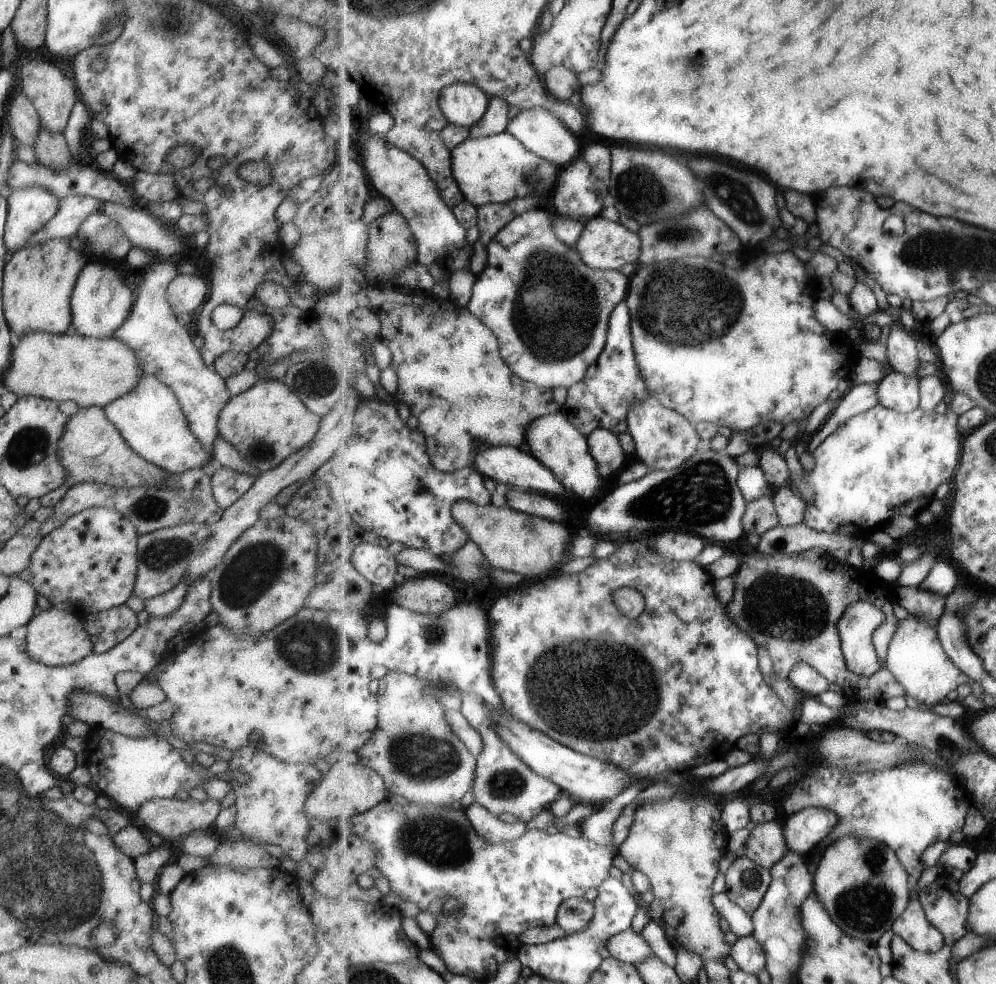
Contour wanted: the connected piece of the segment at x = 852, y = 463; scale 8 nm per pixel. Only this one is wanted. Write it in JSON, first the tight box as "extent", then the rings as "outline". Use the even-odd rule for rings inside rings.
{"extent":[804,404,965,536],"outline":[[[884,404],[850,418],[814,453],[817,468],[805,471],[804,481],[814,488],[816,494],[815,500],[809,503],[804,523],[816,531],[856,536],[881,530],[896,516],[920,514],[932,504],[934,494],[945,483],[951,482],[959,471],[965,444],[959,418],[958,414],[949,411],[938,414],[923,407],[911,414],[900,413]]]}

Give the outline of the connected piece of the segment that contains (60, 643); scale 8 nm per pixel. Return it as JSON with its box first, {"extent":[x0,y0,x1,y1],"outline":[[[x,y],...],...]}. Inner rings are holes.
{"extent":[27,608,93,667],"outline":[[[56,608],[43,611],[28,622],[27,654],[35,662],[48,667],[66,667],[81,662],[93,653],[91,637],[84,629],[82,618]]]}

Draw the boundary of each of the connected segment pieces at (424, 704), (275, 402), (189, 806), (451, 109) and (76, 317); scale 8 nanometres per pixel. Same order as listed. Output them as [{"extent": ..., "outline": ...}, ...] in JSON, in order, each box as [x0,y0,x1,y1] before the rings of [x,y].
[{"extent":[360,671,479,807],"outline":[[[382,671],[377,676],[377,682],[382,686],[380,728],[376,736],[370,740],[370,744],[360,750],[362,762],[376,768],[384,776],[384,780],[388,780],[392,792],[406,796],[409,802],[424,805],[442,804],[451,807],[458,800],[463,800],[474,788],[479,758],[471,752],[459,734],[454,732],[446,716],[447,707],[435,693],[432,693],[436,685],[418,676],[399,671]]]},{"extent":[217,379,321,473],"outline":[[[262,379],[249,390],[231,396],[220,412],[217,430],[220,439],[232,444],[252,467],[264,473],[306,447],[318,433],[320,424],[321,417],[310,412],[282,380]]]},{"extent":[137,797,222,839],"outline":[[[191,797],[186,801],[153,799],[137,811],[140,822],[165,839],[184,838],[197,832],[207,832],[222,811],[221,802],[209,798],[199,802]]]},{"extent":[442,83,491,129],"outline":[[[457,83],[443,91],[442,111],[450,123],[472,129],[487,116],[491,98],[478,85]]]},{"extent":[70,262,132,339],"outline":[[[88,262],[80,272],[72,297],[70,298],[72,325],[78,331],[77,335],[104,339],[114,337],[116,330],[130,316],[132,310],[132,290],[124,284],[118,272],[110,266]]]}]

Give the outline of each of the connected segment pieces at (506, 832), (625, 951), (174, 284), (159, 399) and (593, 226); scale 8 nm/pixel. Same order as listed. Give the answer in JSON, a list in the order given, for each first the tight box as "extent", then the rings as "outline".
[{"extent":[467,802,529,843],"outline":[[[480,802],[470,806],[467,812],[479,832],[493,843],[512,841],[514,838],[520,838],[520,834],[524,835],[529,830],[528,822],[521,819],[518,820],[518,824],[505,822]]]},{"extent":[608,928,656,966],"outline":[[[633,928],[612,936],[608,942],[608,949],[614,957],[636,966],[656,954],[652,944]]]},{"extent":[165,275,208,314],"outline":[[[177,275],[168,284],[165,298],[172,313],[194,314],[208,298],[208,284],[198,275]]]},{"extent":[103,374,213,474],"outline":[[[143,374],[143,378],[132,393],[114,400],[103,410],[129,448],[142,456],[142,459],[158,466],[168,474],[183,474],[196,468],[203,470],[213,458],[213,452],[206,452],[200,440],[192,433],[188,420],[172,390],[153,375]]]},{"extent":[576,215,643,270],"outline":[[[603,215],[586,221],[586,229],[580,241],[576,244],[584,262],[594,269],[620,270],[626,264],[640,264],[643,254],[643,240],[640,232],[628,230],[618,221],[607,220]]]}]

